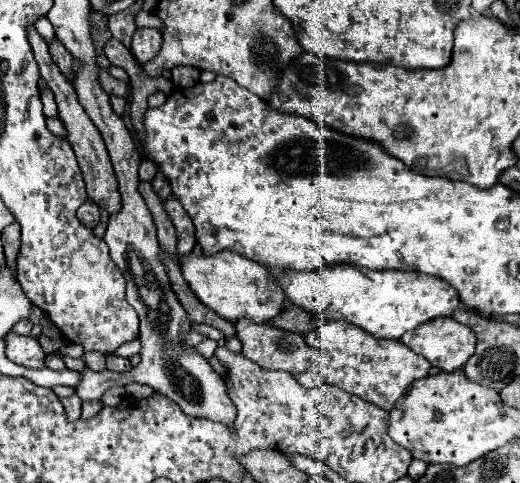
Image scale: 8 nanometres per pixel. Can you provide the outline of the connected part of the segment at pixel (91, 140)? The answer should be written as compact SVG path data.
M28 28L28 38L30 38L30 44L34 48L34 56L36 56L36 62L40 66L40 74L42 78L46 80L48 88L54 92L56 96L56 102L58 102L58 110L60 110L60 120L64 122L66 126L66 138L78 158L78 164L82 168L82 174L84 174L84 180L86 180L86 190L88 190L88 198L94 200L100 208L104 208L110 216L112 214L118 214L120 208L122 208L122 198L120 198L120 192L118 192L118 180L116 180L116 174L114 174L114 168L112 168L112 162L110 162L110 156L104 148L104 142L102 142L102 136L100 132L94 128L92 120L88 118L88 114L84 112L82 104L78 102L76 98L76 90L74 86L60 74L60 70L56 68L56 64L52 62L50 58L50 52L48 52L48 44L44 40L40 40L40 36L36 34L34 28Z

